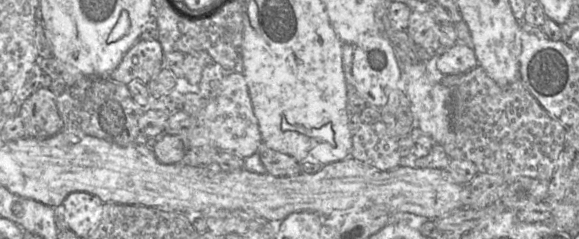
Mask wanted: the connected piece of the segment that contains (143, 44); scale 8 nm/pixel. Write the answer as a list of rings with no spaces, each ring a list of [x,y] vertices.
[[[139,39],[107,79],[125,85],[138,80],[147,85],[163,68],[164,52],[158,39]]]

